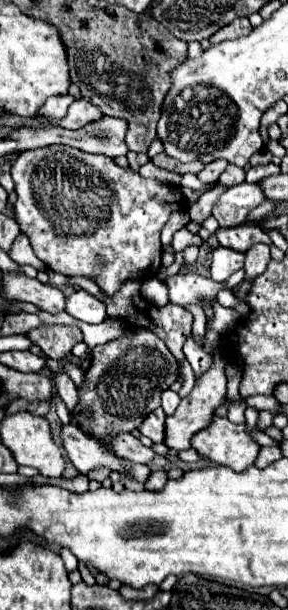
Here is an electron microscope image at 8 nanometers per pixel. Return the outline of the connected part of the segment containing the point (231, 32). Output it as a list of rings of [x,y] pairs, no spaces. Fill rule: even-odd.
[[[239,17],[239,19],[235,19],[233,23],[229,23],[229,25],[225,25],[223,29],[219,29],[209,41],[211,41],[211,43],[221,43],[221,41],[227,41],[227,39],[243,37],[243,35],[247,35],[249,31],[251,31],[249,19],[247,19],[247,17]]]

